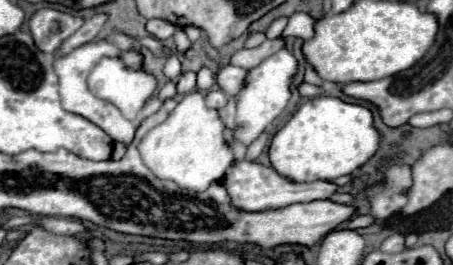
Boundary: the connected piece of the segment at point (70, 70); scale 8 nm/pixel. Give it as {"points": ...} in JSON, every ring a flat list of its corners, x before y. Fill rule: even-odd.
{"points":[[92,41,92,43,86,43,86,45,80,45,76,47,74,51,70,51,68,55,60,55,54,59,54,73,58,75,58,81,60,81,60,101,64,105,66,111,72,111,72,113,78,113,86,119,90,119,92,123,96,123,100,129,104,129,114,141,118,143,124,143,126,147,132,143,132,137,136,133,136,125,132,121,126,121,126,117,114,109,112,103,108,101,102,101,98,99,96,95,92,95,86,87,86,77,90,73,90,69,102,59,102,55,118,55,120,49,112,43,106,43,106,41]]}

